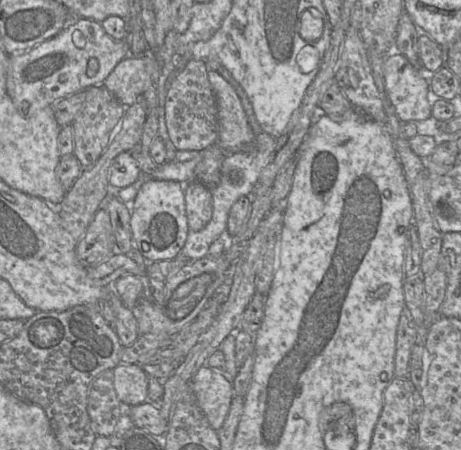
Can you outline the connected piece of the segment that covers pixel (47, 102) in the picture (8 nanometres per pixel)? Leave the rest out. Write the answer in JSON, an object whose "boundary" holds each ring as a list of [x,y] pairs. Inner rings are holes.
{"boundary":[[[68,11],[68,25],[50,39],[16,55],[10,55],[7,75],[7,91],[15,108],[23,116],[31,116],[38,110],[52,106],[56,101],[94,85],[101,85],[115,66],[130,54],[130,47],[125,40],[115,40],[103,29],[101,23],[77,17]],[[94,58],[98,69],[93,76],[87,75],[88,61]]]}

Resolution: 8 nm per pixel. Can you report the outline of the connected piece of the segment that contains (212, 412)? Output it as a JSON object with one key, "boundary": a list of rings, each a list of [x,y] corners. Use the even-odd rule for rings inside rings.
{"boundary":[[[202,365],[190,382],[197,403],[211,427],[218,431],[229,412],[234,396],[232,379],[223,371]]]}

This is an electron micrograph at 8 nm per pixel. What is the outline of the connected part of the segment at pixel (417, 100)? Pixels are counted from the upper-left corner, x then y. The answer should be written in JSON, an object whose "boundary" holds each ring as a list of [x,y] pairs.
{"boundary":[[[393,51],[384,62],[384,78],[386,94],[403,123],[423,121],[431,117],[433,96],[428,73],[414,67],[401,53]]]}

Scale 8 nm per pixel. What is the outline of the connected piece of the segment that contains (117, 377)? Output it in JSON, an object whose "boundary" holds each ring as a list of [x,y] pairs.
{"boundary":[[[119,363],[113,368],[113,376],[115,392],[124,407],[146,402],[148,375],[139,364]]]}

